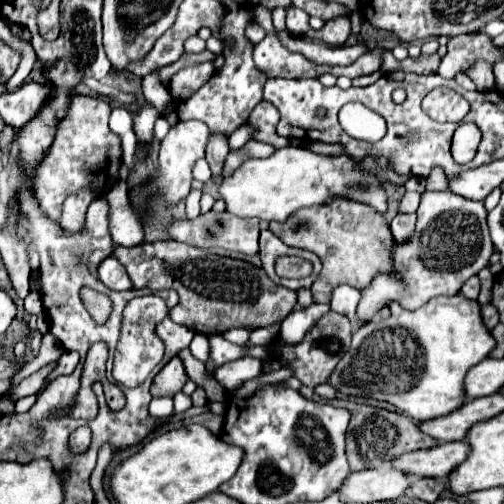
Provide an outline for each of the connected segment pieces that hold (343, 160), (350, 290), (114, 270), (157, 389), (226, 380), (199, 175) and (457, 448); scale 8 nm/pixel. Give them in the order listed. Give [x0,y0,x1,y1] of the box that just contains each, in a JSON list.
[[221,146,387,222],[331,286,367,328],[97,256,131,290],[151,358,187,398],[213,358,265,392],[193,158,211,182],[391,442,469,478]]

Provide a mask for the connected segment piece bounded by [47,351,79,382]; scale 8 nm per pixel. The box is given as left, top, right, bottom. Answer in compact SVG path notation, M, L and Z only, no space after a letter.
M66 351L63 352L63 356L59 358L57 362L57 366L55 366L55 370L49 374L49 378L47 378L47 382L51 382L51 380L57 378L57 376L61 376L64 374L71 374L73 372L73 368L77 366L79 362L79 354L76 351Z

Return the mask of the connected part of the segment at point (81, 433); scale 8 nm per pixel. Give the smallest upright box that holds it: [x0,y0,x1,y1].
[71,426,91,454]

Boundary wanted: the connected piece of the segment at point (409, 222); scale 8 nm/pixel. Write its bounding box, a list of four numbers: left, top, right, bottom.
[391,214,417,244]

